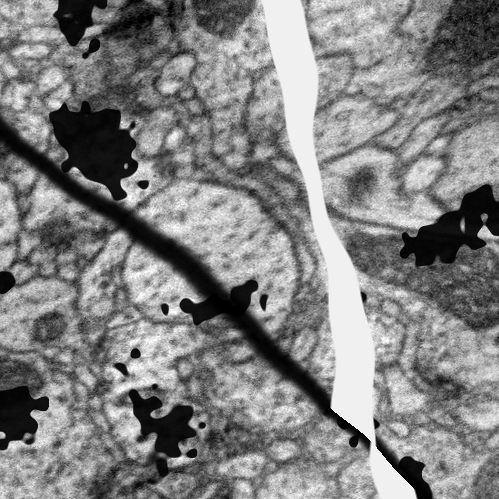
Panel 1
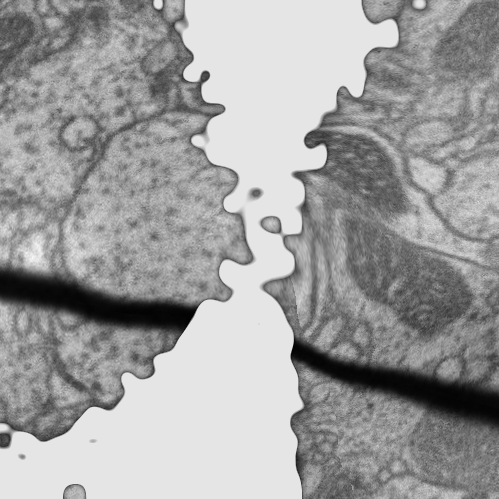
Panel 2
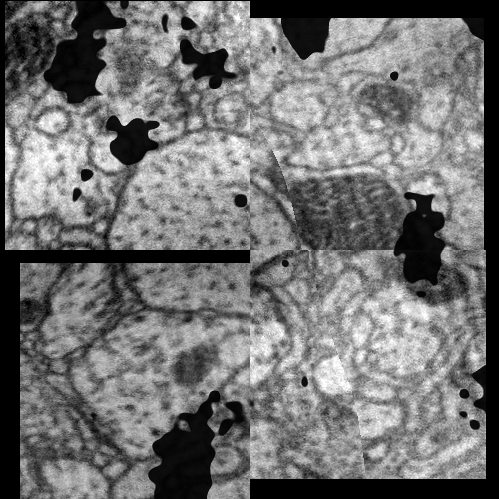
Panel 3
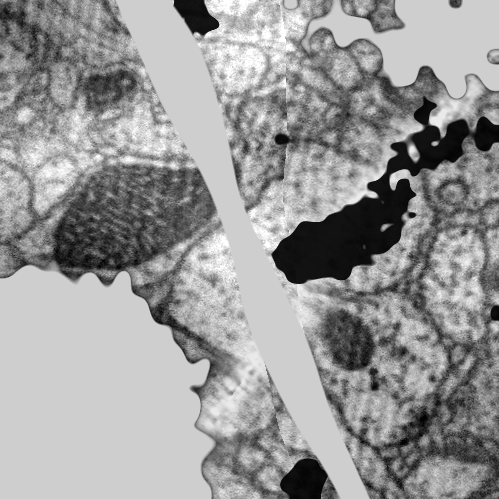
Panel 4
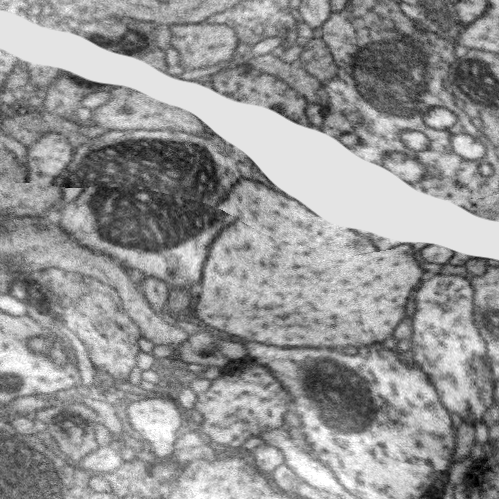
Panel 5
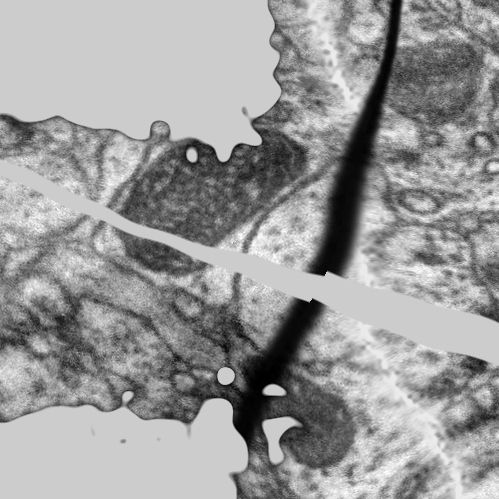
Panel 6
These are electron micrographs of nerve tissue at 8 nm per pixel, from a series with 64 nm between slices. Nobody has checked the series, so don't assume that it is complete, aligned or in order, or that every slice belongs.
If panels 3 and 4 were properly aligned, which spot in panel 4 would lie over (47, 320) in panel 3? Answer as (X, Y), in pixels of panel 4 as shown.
(478, 289)

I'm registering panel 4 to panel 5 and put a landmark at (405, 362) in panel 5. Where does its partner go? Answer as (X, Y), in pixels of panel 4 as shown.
(408, 307)

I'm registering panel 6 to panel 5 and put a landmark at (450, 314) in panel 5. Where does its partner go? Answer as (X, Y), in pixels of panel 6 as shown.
(446, 268)

